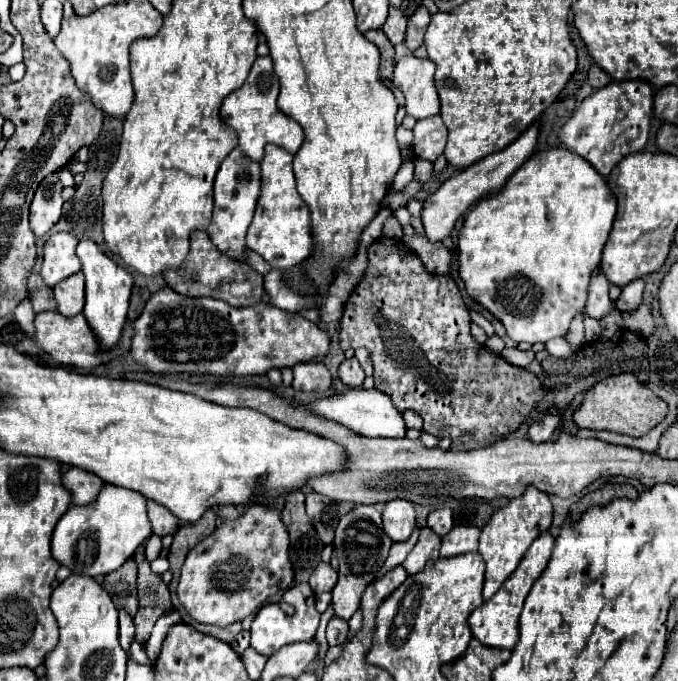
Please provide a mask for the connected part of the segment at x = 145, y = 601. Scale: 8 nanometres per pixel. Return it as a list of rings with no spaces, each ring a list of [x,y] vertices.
[[[144,544],[134,552],[134,560],[138,564],[138,598],[140,598],[140,610],[134,616],[136,622],[136,640],[140,644],[146,644],[156,620],[170,612],[170,592],[164,584],[162,576],[150,570],[148,560],[144,558]]]

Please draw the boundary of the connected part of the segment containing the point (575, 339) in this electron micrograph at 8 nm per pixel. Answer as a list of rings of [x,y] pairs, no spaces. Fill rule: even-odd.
[[[578,314],[572,324],[570,324],[570,330],[566,334],[566,340],[570,342],[572,348],[580,348],[584,344],[584,325],[583,325],[583,315]]]

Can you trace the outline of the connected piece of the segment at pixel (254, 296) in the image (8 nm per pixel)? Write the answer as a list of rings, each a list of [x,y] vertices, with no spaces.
[[[204,230],[190,234],[190,252],[182,268],[164,272],[166,284],[184,296],[210,296],[228,302],[230,306],[250,306],[262,300],[264,278],[248,264],[240,264],[218,252]]]

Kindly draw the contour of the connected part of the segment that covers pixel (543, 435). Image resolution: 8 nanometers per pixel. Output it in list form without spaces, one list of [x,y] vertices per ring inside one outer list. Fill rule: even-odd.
[[[548,414],[544,416],[540,422],[534,422],[528,430],[528,436],[532,442],[546,442],[552,438],[554,430],[558,428],[560,424],[560,416],[554,416],[554,414]]]

